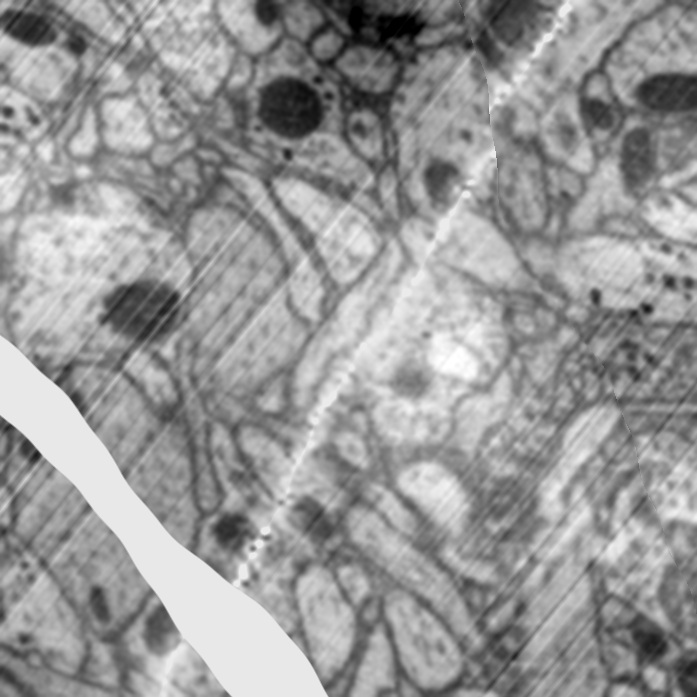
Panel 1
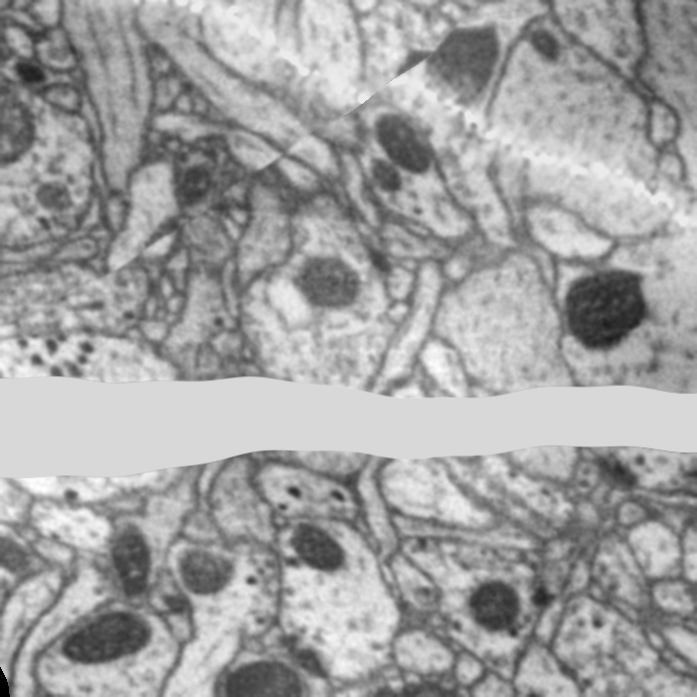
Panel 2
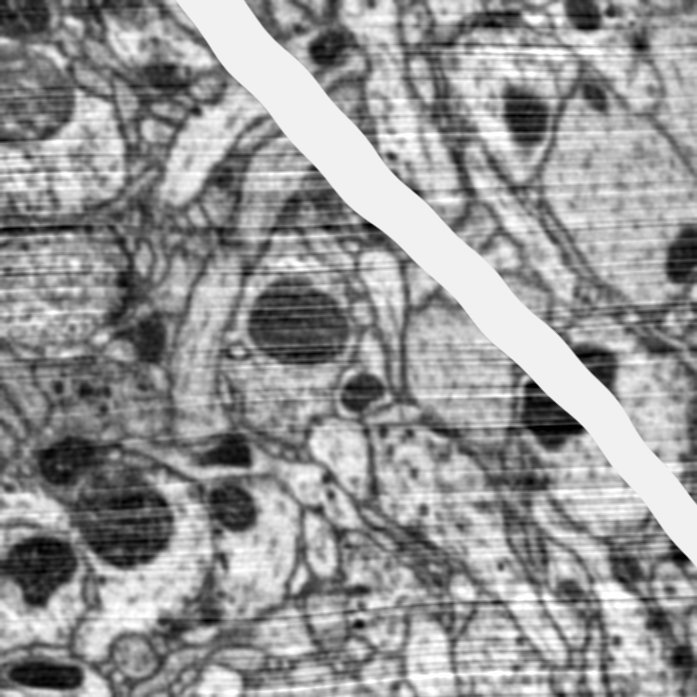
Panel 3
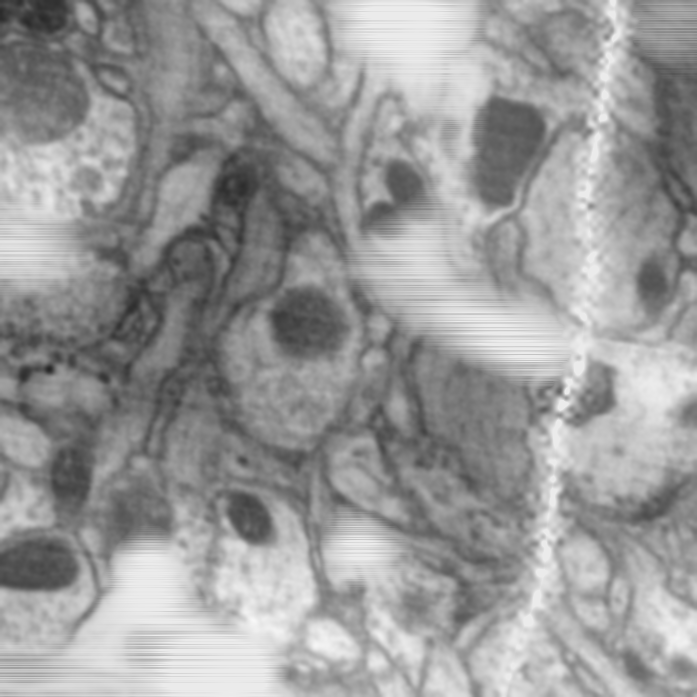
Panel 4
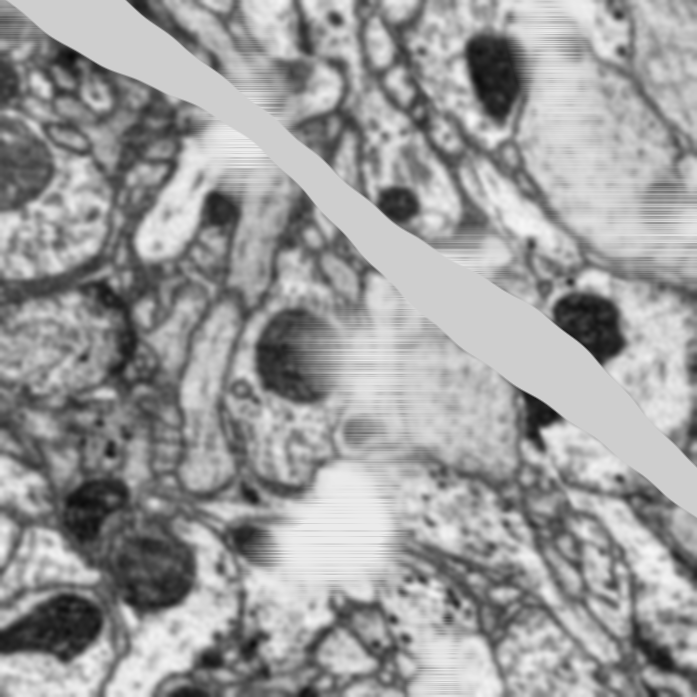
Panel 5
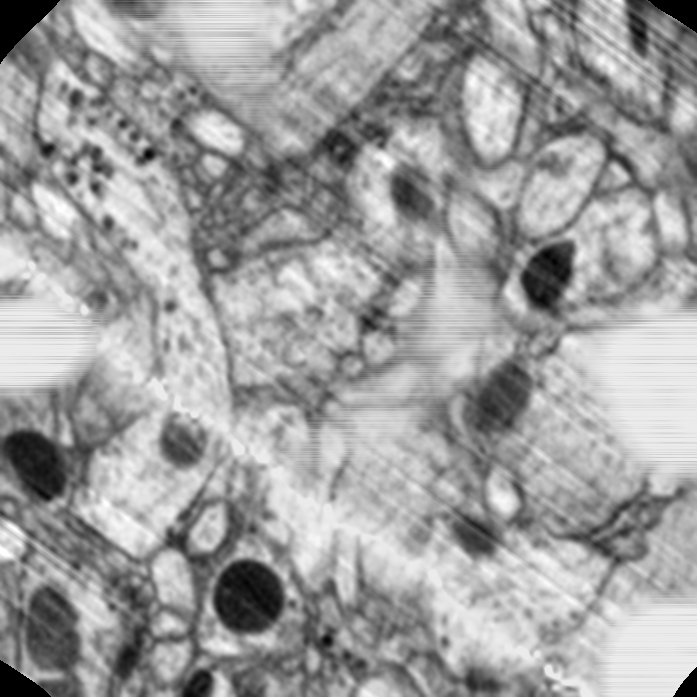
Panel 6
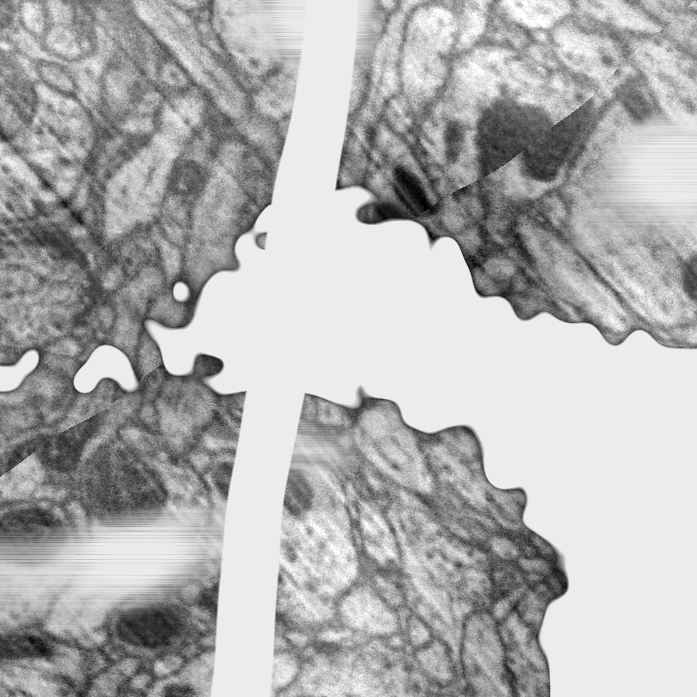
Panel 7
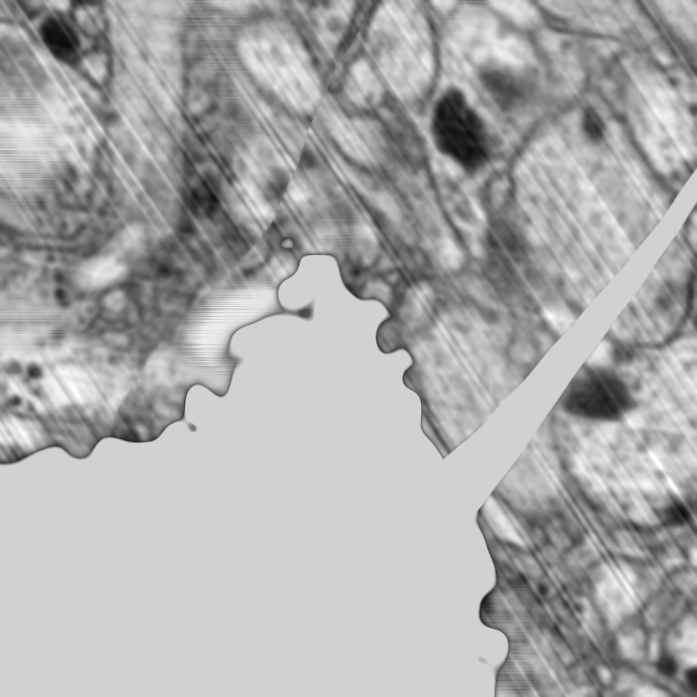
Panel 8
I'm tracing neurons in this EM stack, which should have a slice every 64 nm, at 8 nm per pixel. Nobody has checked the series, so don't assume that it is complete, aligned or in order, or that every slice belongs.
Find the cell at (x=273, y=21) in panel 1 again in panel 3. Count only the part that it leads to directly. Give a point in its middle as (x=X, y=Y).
(x=428, y=651)

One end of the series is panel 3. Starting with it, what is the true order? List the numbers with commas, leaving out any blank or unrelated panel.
3, 5, 7, 4, 2, 1, 8, 6

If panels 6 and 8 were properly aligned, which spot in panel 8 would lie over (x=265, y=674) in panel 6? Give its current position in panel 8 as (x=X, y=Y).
(x=522, y=659)

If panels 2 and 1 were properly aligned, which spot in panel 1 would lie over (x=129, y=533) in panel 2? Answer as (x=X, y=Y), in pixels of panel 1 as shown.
(x=631, y=201)

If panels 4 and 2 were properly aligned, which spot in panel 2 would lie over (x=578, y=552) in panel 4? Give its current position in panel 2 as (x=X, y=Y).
(x=645, y=534)

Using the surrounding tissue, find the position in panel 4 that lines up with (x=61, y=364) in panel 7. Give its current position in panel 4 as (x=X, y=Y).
(x=102, y=365)

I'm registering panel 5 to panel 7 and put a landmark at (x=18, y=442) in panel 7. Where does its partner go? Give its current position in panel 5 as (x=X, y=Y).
(x=71, y=492)

